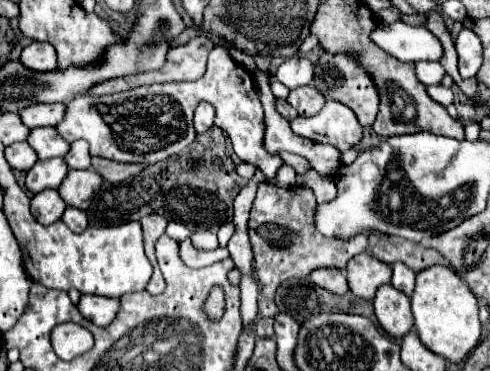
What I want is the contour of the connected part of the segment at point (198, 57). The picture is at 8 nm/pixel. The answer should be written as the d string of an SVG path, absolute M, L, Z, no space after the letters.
M206 35L190 39L186 45L172 47L166 55L166 65L158 71L138 73L130 77L120 77L112 81L104 81L88 91L88 95L112 95L128 89L136 89L142 85L152 83L180 83L180 81L194 81L206 69L208 53L212 51L212 41Z

